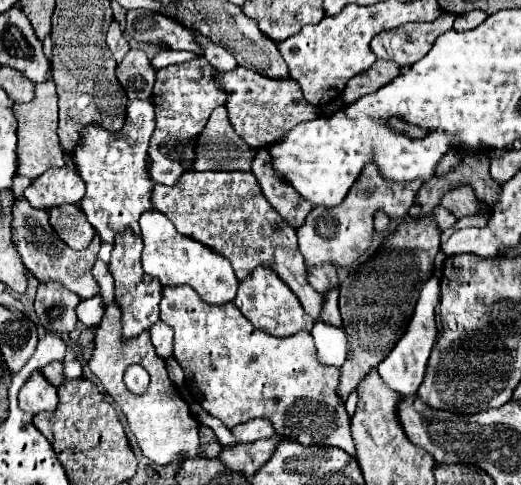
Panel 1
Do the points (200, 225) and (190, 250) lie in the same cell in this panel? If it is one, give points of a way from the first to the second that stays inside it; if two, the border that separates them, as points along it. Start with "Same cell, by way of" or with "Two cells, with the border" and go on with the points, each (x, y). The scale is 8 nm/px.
Two cells, with the border (155, 210), (166, 215), (179, 233), (195, 241), (200, 241), (203, 245), (206, 245), (206, 248), (219, 253), (226, 260), (229, 260), (237, 279)

